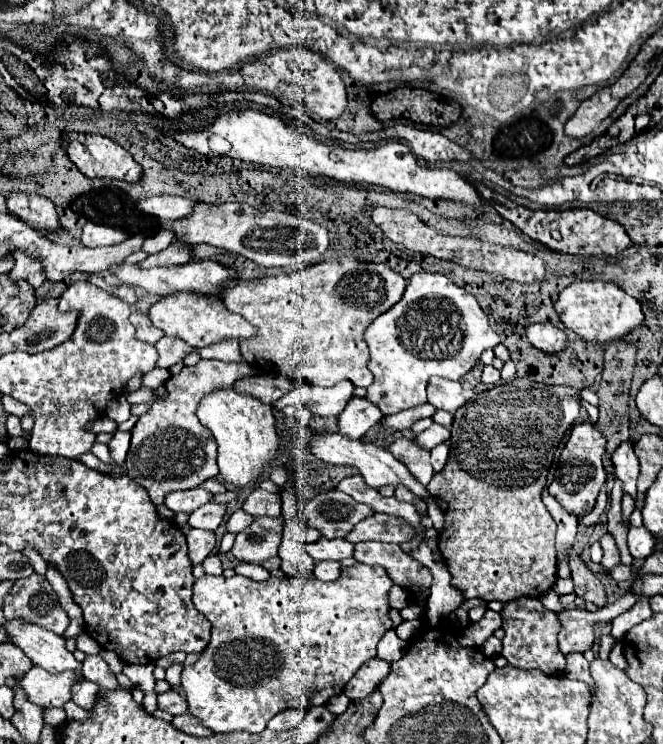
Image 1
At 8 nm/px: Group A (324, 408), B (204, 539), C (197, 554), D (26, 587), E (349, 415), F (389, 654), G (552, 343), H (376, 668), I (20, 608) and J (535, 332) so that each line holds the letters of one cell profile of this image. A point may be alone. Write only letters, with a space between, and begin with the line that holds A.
A
B C
D I
E
F
G J
H

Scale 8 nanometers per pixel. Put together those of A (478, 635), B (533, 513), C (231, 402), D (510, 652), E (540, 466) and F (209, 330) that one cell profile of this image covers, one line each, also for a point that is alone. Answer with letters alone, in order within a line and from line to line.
A
B E
C
D
F

